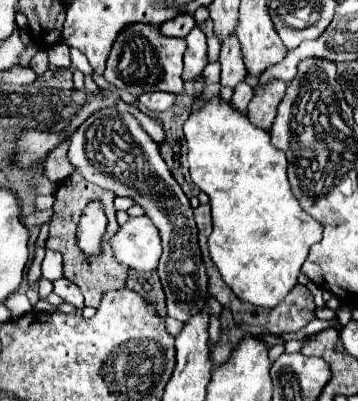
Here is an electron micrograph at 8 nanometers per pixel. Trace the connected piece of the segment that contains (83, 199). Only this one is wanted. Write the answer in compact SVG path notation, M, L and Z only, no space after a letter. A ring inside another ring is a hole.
M73 172L69 174L65 180L59 182L59 188L55 192L55 204L53 204L53 216L51 216L51 222L49 222L49 236L47 236L47 242L45 242L45 248L49 250L55 250L63 256L63 276L69 278L71 282L85 282L87 276L89 276L89 258L85 258L85 254L81 252L81 248L77 246L77 224L79 224L79 218L81 218L81 210L93 202L93 200L101 200L103 206L105 206L105 214L109 218L109 228L107 228L107 234L115 232L119 228L117 224L117 218L115 218L115 206L113 206L113 200L115 200L115 194L111 190L105 190L105 188L99 188L97 184L91 184L87 182L79 172ZM69 260L79 260L79 264L69 264Z

